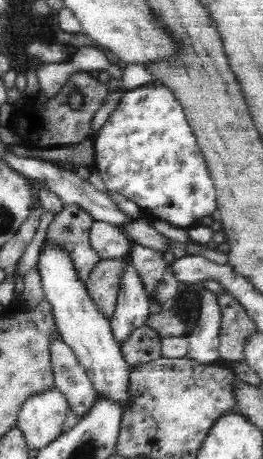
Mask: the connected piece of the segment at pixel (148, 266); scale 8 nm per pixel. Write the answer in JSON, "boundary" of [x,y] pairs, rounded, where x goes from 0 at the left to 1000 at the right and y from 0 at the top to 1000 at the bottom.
{"boundary":[[[510,529],[487,569],[529,597],[555,638],[578,656],[601,617],[612,617],[624,595],[643,584],[643,577],[624,571],[624,549]]]}

